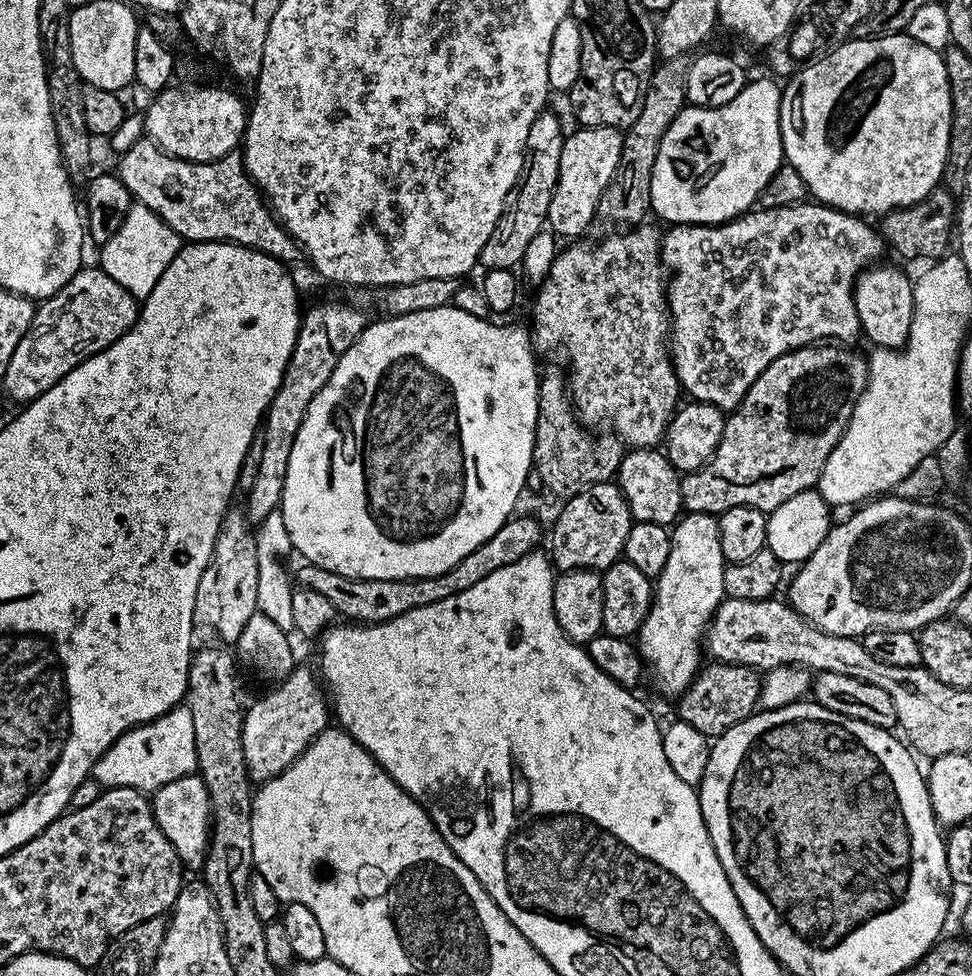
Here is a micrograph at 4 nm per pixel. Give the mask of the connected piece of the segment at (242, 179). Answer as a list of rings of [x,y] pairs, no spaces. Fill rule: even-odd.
[[[141,138],[121,154],[118,175],[133,201],[145,204],[150,211],[158,214],[158,218],[166,222],[170,230],[179,234],[181,241],[241,244],[243,248],[257,248],[259,252],[265,252],[281,262],[294,259],[296,252],[298,256],[296,239],[280,223],[260,189],[248,177],[243,155],[239,151],[226,154],[214,162],[190,162],[164,152],[150,139]]]

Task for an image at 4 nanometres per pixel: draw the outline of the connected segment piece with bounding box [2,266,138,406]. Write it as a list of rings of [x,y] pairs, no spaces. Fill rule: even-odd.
[[[99,266],[81,267],[80,271],[74,274],[74,278],[70,278],[70,282],[66,282],[66,286],[62,286],[62,290],[58,290],[48,297],[33,311],[32,321],[26,334],[22,334],[18,346],[14,346],[14,354],[10,354],[10,362],[6,366],[6,374],[2,378],[5,394],[10,399],[17,400],[17,405],[20,406],[27,404],[30,400],[38,399],[43,392],[50,390],[50,386],[54,386],[63,376],[70,374],[70,370],[74,370],[74,366],[86,362],[86,358],[90,358],[94,354],[106,350],[114,342],[118,342],[118,338],[122,338],[122,334],[126,334],[126,330],[130,330],[130,326],[134,326],[137,315],[138,301],[136,297],[128,293],[122,286],[118,286],[118,282],[114,282],[114,278],[110,278],[110,274],[106,274]]]

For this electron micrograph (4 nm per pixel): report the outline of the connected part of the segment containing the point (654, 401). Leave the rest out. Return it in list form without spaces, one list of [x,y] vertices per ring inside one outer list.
[[[641,222],[627,230],[616,230],[613,236],[600,240],[596,245],[572,242],[569,248],[561,247],[548,271],[548,277],[539,281],[536,297],[532,300],[532,328],[530,335],[535,351],[541,357],[557,356],[568,363],[566,383],[570,389],[570,399],[578,413],[578,419],[585,426],[592,424],[609,424],[611,431],[624,441],[629,449],[656,448],[663,441],[668,425],[672,423],[673,413],[682,400],[682,385],[676,376],[676,367],[672,364],[670,351],[670,317],[668,314],[668,297],[666,295],[666,269],[660,254],[662,243],[661,229],[656,229],[649,222]]]

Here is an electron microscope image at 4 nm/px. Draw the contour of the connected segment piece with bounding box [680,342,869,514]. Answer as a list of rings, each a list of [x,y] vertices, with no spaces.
[[[836,342],[808,344],[804,348],[796,348],[793,352],[782,354],[782,358],[774,358],[774,362],[770,362],[770,366],[766,366],[766,370],[762,370],[762,374],[758,374],[754,386],[750,386],[750,390],[746,390],[746,394],[739,406],[731,409],[730,415],[724,422],[722,442],[718,446],[716,453],[710,458],[710,462],[706,462],[706,466],[702,466],[697,472],[685,472],[681,475],[680,489],[682,490],[682,502],[684,503],[683,511],[685,513],[710,512],[719,514],[730,510],[734,506],[750,506],[767,514],[773,512],[778,506],[782,506],[782,502],[794,498],[794,494],[802,494],[815,489],[819,482],[819,475],[822,474],[822,468],[825,466],[830,452],[834,450],[842,438],[847,424],[850,422],[851,415],[854,413],[855,403],[858,402],[859,396],[867,388],[868,375],[867,359],[864,356],[860,357],[852,349],[852,346],[841,346]]]

